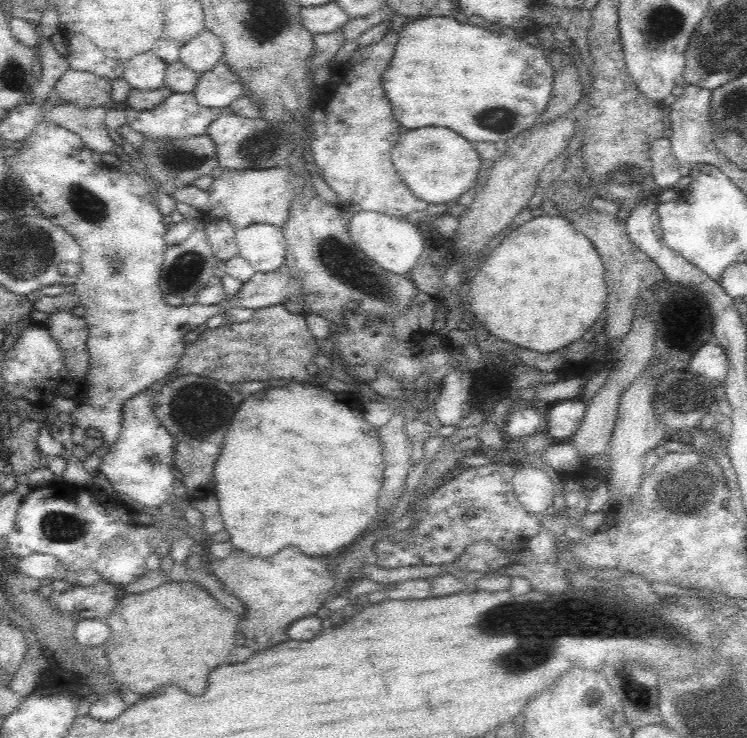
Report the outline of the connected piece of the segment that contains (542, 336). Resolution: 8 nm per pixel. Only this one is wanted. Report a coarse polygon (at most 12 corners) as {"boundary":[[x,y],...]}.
{"boundary":[[562,216],[516,226],[467,278],[472,314],[536,352],[606,308],[604,264]]}

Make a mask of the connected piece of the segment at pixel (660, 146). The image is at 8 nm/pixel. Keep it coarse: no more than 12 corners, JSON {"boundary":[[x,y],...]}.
{"boundary":[[660,137],[649,155],[656,188],[677,188],[680,166],[669,139]]}

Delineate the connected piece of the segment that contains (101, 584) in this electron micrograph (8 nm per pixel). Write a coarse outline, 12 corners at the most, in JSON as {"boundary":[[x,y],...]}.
{"boundary":[[53,577],[49,599],[65,614],[108,618],[126,592],[101,578],[84,587]]}

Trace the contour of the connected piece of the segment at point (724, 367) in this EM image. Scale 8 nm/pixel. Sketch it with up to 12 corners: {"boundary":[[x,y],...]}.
{"boundary":[[704,343],[687,370],[723,383],[729,360],[717,343]]}

